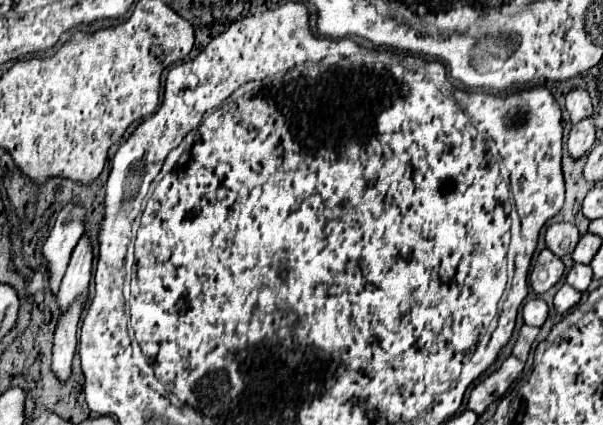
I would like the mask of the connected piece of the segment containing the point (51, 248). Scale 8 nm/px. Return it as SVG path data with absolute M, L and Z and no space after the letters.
M74 204L64 206L62 212L58 214L58 220L56 220L48 240L44 242L42 254L44 254L46 268L48 268L52 294L58 292L60 280L62 280L62 276L66 272L66 266L70 262L70 254L72 254L74 246L78 244L78 240L84 234L82 216L84 216L82 206L74 206Z

